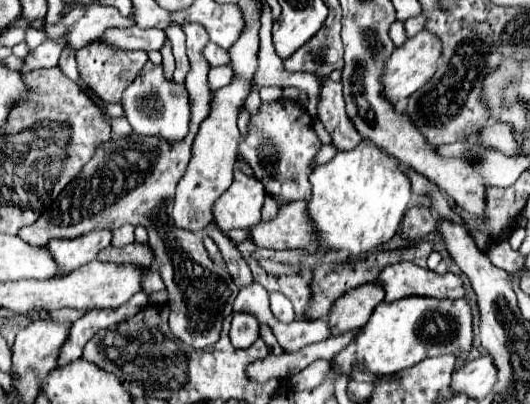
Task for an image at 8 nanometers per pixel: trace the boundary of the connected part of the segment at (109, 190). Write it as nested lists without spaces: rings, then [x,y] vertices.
[[[185,23],[187,35],[187,57],[191,69],[187,73],[187,89],[190,97],[189,133],[181,143],[169,143],[159,135],[137,135],[111,137],[99,143],[93,159],[79,171],[79,175],[61,191],[61,195],[47,207],[37,223],[19,231],[19,237],[35,247],[43,247],[51,237],[75,239],[95,229],[119,229],[129,223],[133,227],[143,225],[149,231],[149,245],[153,247],[155,263],[169,293],[169,327],[175,337],[191,347],[207,347],[219,339],[223,319],[231,315],[233,301],[237,297],[237,285],[229,271],[209,259],[203,241],[191,233],[177,229],[171,219],[175,187],[187,171],[191,159],[191,145],[199,131],[199,123],[209,115],[211,95],[207,73],[211,65],[201,55],[201,47],[209,43],[205,27],[197,23]]]

